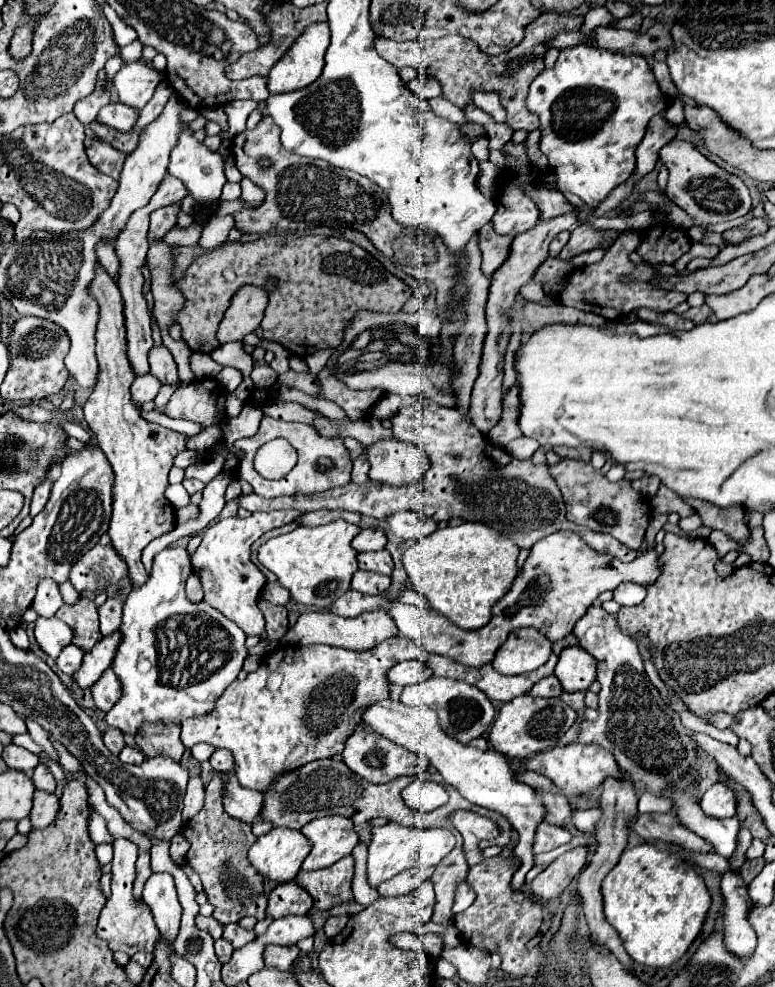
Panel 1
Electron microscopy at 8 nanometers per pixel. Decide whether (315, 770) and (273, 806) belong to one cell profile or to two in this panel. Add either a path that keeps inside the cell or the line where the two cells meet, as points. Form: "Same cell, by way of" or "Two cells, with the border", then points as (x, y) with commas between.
Same cell, by way of (296, 794)

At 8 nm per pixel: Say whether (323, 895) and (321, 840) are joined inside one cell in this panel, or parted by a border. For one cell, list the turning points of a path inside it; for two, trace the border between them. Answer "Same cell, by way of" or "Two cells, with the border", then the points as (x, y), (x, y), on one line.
Two cells, with the border (301, 870), (317, 871), (318, 869), (325, 869), (352, 854)

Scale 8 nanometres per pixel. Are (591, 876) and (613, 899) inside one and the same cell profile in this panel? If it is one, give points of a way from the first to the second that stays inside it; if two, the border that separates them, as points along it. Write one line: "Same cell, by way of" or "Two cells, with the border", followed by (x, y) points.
Two cells, with the border (625, 849), (618, 864), (604, 877), (601, 892), (604, 915), (608, 923), (618, 932), (626, 953), (635, 962)

